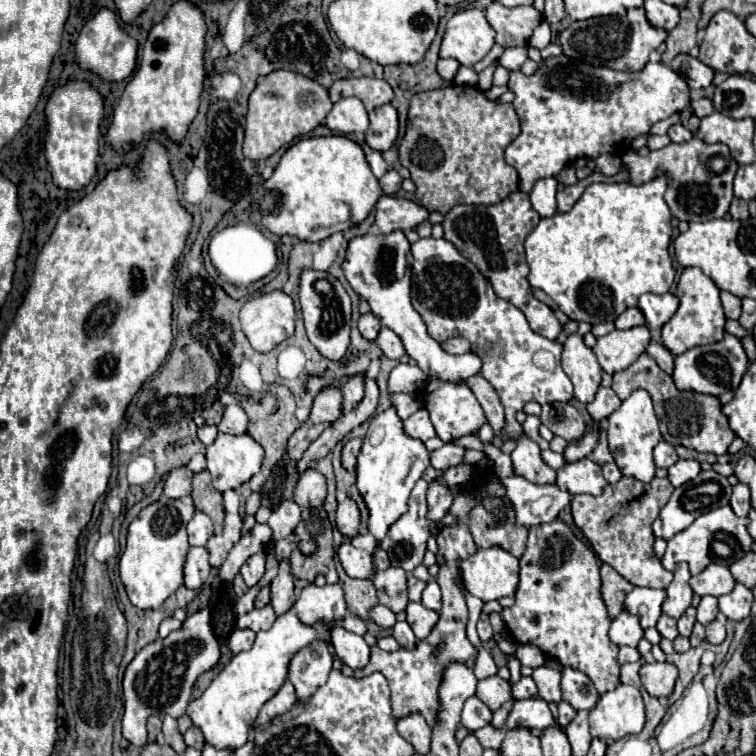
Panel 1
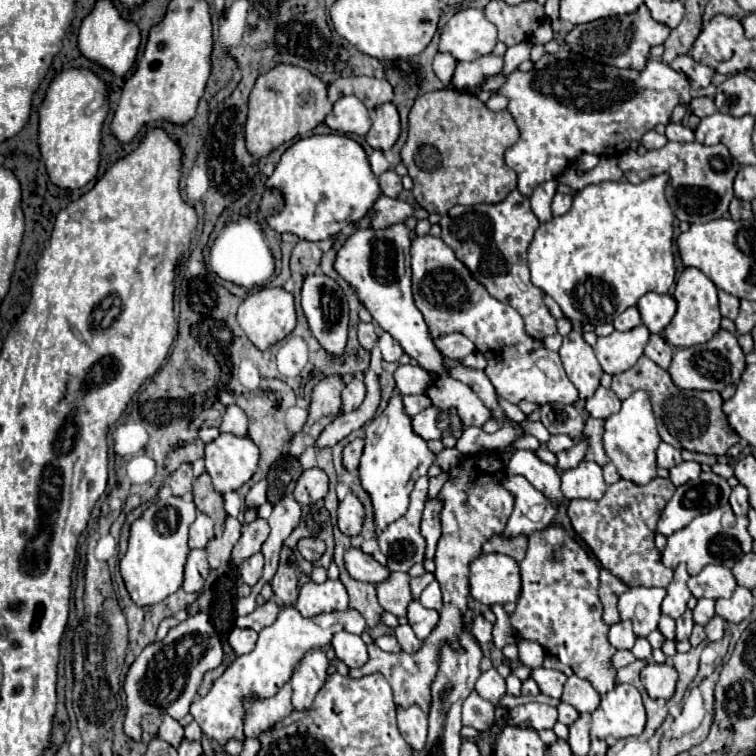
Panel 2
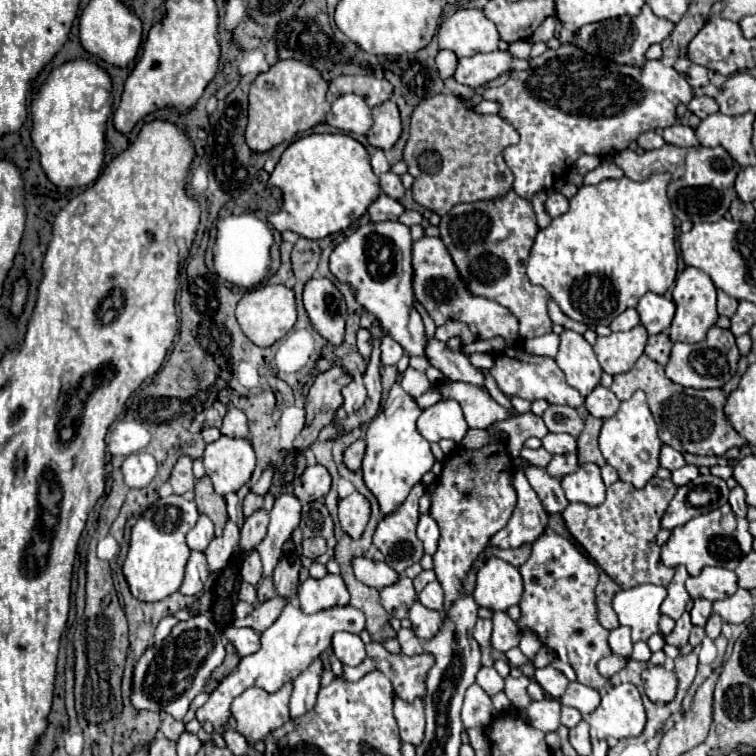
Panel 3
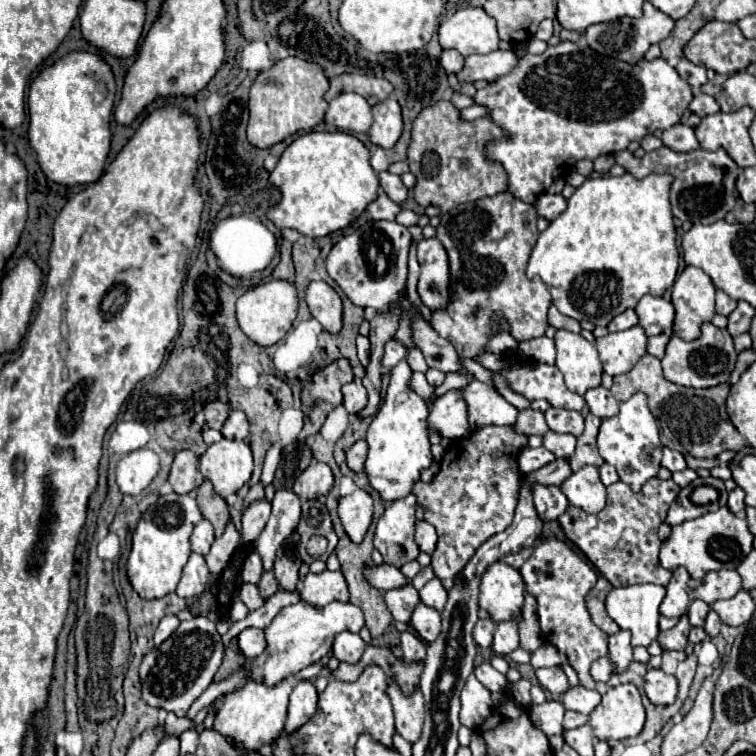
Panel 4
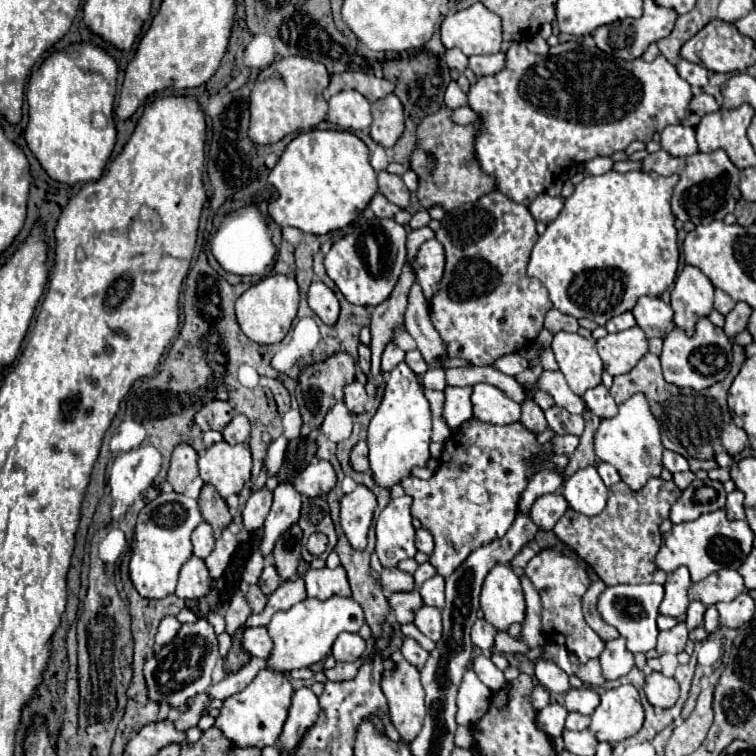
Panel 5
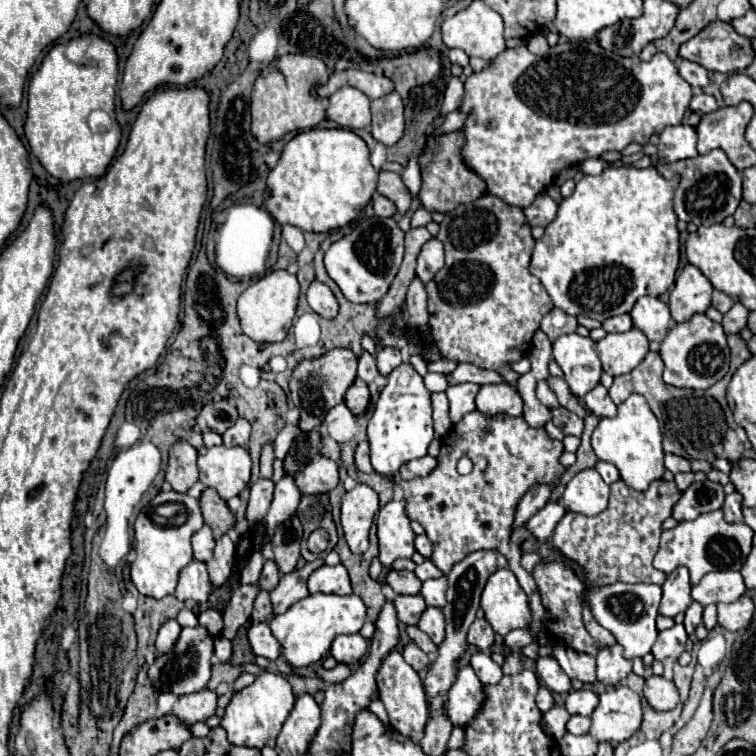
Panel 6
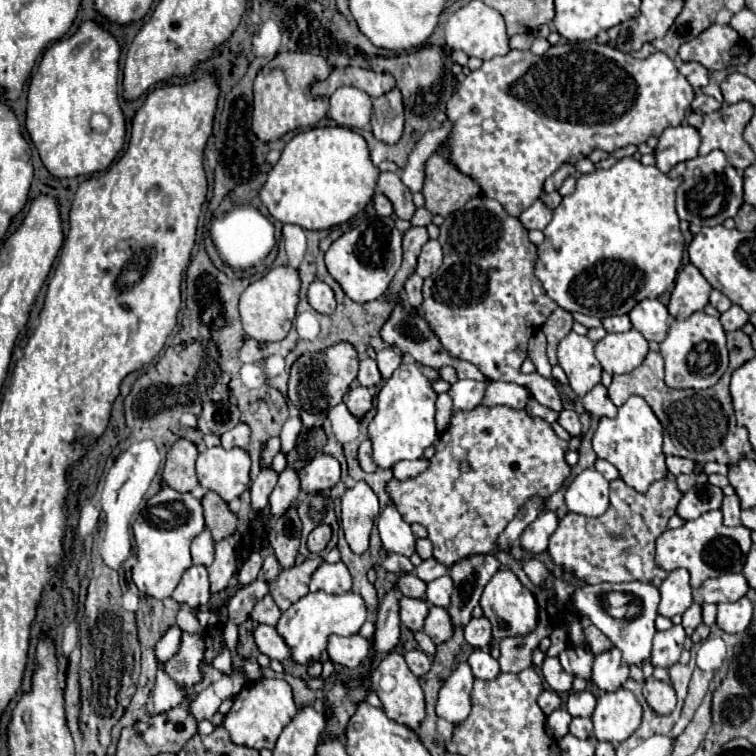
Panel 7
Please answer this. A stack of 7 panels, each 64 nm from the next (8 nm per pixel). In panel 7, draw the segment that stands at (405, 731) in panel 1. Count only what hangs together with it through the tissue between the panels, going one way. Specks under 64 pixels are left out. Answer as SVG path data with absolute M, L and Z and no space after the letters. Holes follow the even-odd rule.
M390 652L386 658L382 658L382 662L370 674L370 686L378 694L388 718L392 718L400 724L406 724L414 732L418 732L418 726L424 720L424 692L418 684L418 678L406 666L406 660L402 654Z

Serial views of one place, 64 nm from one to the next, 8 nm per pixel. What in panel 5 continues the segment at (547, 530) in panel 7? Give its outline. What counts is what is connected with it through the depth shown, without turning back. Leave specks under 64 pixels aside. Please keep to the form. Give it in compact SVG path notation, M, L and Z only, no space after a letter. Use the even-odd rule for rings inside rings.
M554 492L554 494L546 494L542 498L538 498L532 506L530 518L532 522L540 528L540 530L552 530L554 524L564 516L568 508L568 502L562 498L562 494Z

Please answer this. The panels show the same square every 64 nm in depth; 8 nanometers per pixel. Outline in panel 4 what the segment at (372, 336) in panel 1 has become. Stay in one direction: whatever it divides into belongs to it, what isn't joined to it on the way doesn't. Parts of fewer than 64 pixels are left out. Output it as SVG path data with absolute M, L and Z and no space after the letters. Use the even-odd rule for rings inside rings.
M358 336L358 358L360 358L360 364L366 368L370 358L370 342L364 336Z

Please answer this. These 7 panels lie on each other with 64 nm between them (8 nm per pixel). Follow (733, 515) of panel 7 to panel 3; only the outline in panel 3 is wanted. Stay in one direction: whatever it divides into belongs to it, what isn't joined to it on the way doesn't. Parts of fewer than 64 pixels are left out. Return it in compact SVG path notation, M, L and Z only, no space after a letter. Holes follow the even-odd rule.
M736 486L732 492L730 492L730 506L732 506L732 510L734 510L734 514L736 516L746 516L746 510L748 510L748 504L746 504L746 492L740 488L740 486Z

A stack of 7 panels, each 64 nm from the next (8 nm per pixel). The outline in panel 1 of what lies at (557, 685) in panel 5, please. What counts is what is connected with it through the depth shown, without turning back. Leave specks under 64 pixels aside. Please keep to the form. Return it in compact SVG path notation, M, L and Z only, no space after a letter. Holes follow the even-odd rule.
M540 666L540 668L534 668L532 678L538 686L540 698L544 698L546 702L560 702L562 700L562 696L560 696L560 670Z

